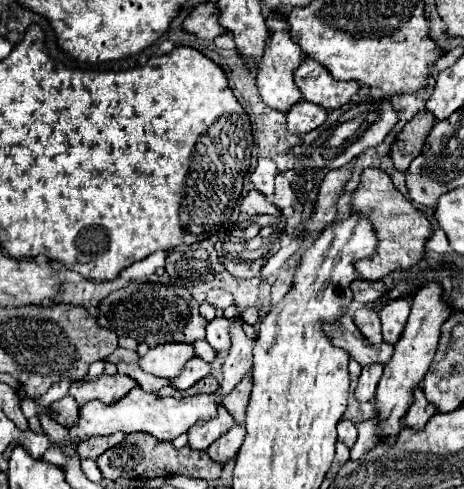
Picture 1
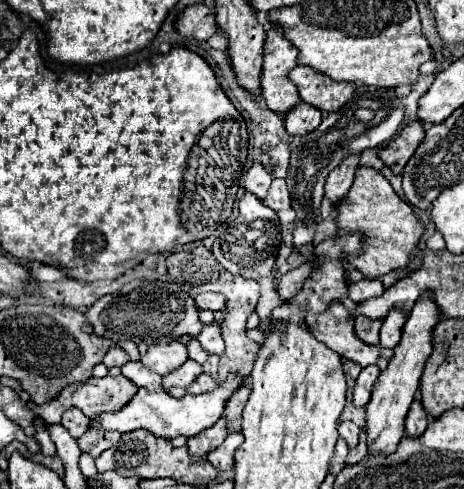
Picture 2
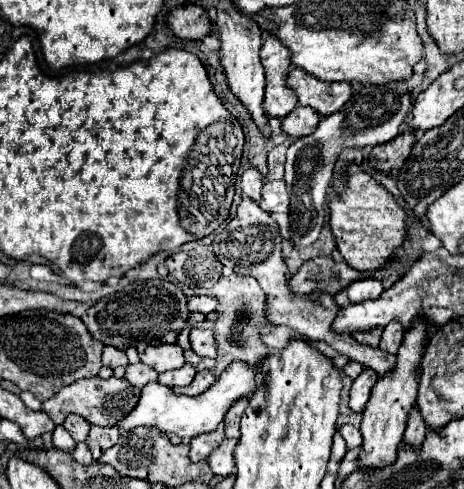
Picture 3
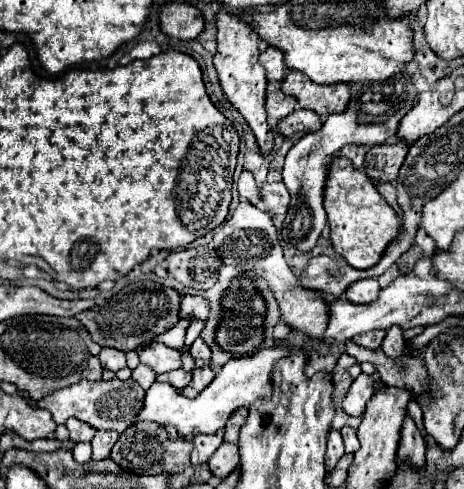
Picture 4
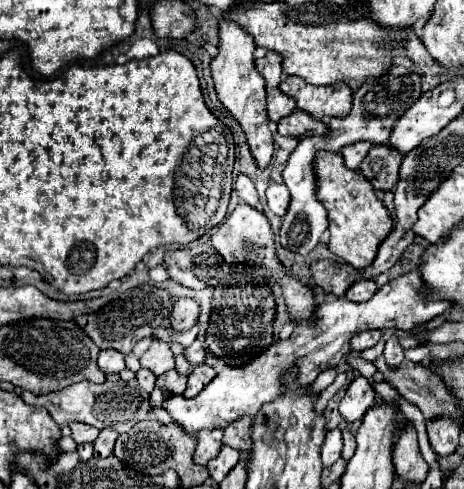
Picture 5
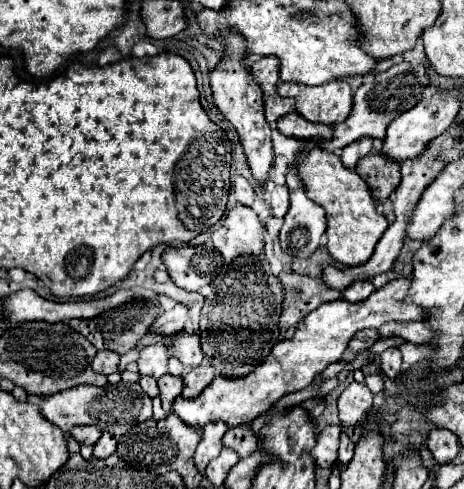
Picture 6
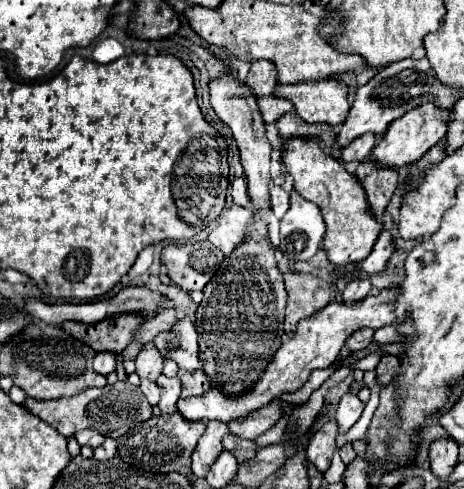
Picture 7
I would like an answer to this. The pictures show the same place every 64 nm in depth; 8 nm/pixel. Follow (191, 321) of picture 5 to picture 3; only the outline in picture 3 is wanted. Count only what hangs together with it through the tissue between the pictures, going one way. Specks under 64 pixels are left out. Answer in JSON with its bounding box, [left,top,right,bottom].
[188,296,216,316]

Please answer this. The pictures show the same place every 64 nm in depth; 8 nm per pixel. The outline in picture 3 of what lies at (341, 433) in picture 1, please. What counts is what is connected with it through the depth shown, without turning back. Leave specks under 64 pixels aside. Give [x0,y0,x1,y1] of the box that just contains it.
[340,424,362,450]

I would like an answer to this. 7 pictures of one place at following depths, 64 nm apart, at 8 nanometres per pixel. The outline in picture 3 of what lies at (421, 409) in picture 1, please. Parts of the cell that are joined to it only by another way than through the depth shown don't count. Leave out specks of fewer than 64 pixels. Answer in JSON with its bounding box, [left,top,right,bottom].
[404,406,426,452]

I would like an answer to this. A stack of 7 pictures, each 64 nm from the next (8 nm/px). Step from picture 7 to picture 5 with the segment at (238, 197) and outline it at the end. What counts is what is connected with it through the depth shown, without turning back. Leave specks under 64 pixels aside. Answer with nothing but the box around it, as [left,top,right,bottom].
[234,174,258,206]

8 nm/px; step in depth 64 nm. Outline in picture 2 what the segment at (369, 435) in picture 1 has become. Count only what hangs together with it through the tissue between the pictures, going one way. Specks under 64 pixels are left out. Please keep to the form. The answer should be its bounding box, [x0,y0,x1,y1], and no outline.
[346,434,368,464]

